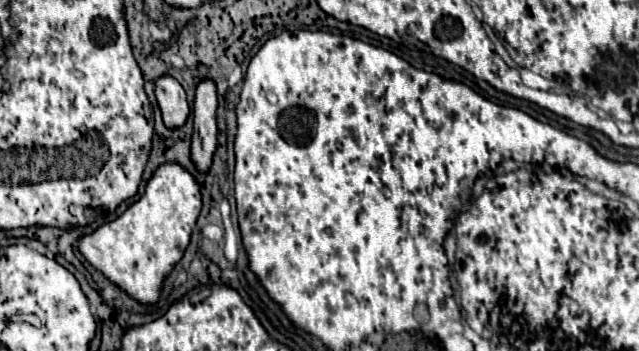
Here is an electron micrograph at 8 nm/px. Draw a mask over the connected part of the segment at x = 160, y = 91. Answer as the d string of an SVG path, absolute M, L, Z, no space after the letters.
M164 74L156 80L154 94L156 94L158 106L160 106L164 124L168 128L180 128L190 114L190 108L186 102L186 92L180 86L180 82L176 78Z

